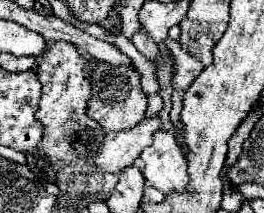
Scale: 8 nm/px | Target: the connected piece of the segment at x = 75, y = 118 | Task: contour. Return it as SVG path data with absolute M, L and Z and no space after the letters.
M53 42L41 56L37 68L39 80L43 84L43 94L35 116L45 126L45 136L39 148L49 158L57 174L57 186L61 188L61 192L67 192L71 196L109 196L117 184L115 174L97 172L97 164L93 164L93 158L97 156L97 152L101 152L101 140L105 138L101 126L87 114L87 100L91 96L91 72L99 62L101 60L97 58L87 60L71 42Z

